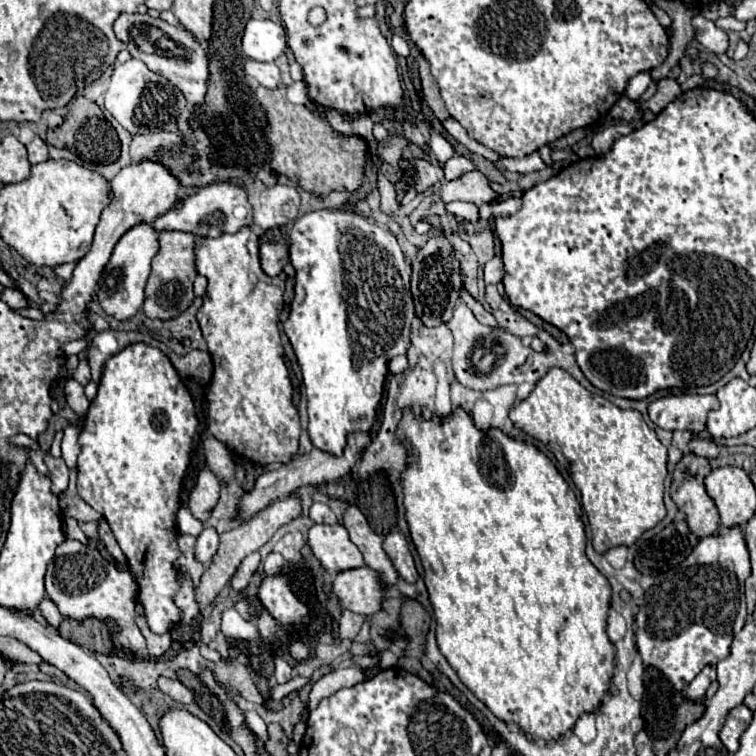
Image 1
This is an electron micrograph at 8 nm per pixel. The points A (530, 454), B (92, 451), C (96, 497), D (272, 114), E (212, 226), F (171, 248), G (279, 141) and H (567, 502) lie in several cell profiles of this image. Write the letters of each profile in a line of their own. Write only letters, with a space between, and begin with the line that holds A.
A H
B C
D G
E
F

